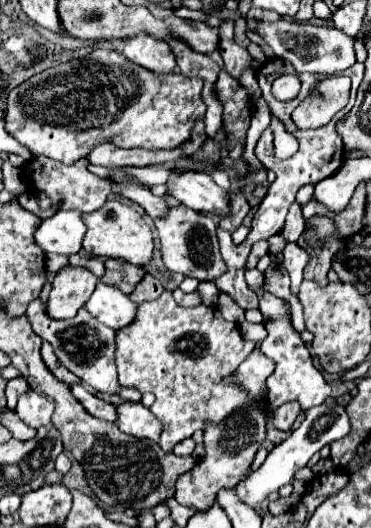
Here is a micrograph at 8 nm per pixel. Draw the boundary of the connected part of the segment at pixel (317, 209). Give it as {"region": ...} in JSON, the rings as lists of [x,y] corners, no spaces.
{"region":[[[311,199],[311,201],[303,207],[303,219],[305,219],[305,221],[313,219],[315,215],[325,215],[325,213],[327,213],[327,209],[325,209],[323,205],[319,205],[315,199]]]}

